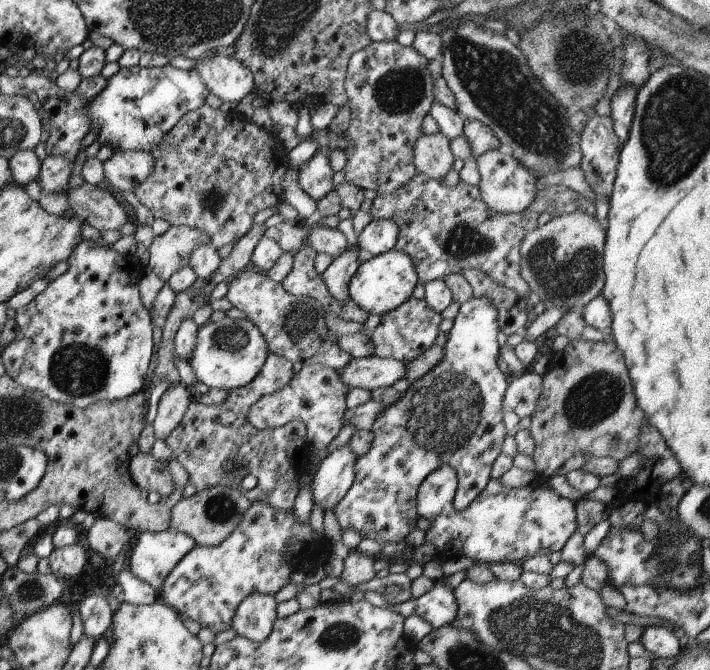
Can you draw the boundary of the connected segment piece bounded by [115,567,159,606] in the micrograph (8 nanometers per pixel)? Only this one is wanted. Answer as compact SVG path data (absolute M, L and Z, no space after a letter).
M127 567L122 569L116 577L115 583L121 586L120 602L147 606L159 600L158 592L147 582L139 580Z

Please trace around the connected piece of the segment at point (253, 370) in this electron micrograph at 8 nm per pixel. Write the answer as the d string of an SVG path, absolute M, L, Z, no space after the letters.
M222 317L197 328L195 346L187 360L197 382L228 392L249 384L259 374L269 352L263 336L249 320Z

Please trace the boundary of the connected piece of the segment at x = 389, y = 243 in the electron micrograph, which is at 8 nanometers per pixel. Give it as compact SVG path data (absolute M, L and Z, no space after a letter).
M371 220L356 236L358 248L373 256L394 248L399 228L393 220Z

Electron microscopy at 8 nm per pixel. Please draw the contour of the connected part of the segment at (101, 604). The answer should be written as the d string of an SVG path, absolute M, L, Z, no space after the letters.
M87 596L79 603L78 612L87 638L101 637L111 626L113 612L103 597Z

